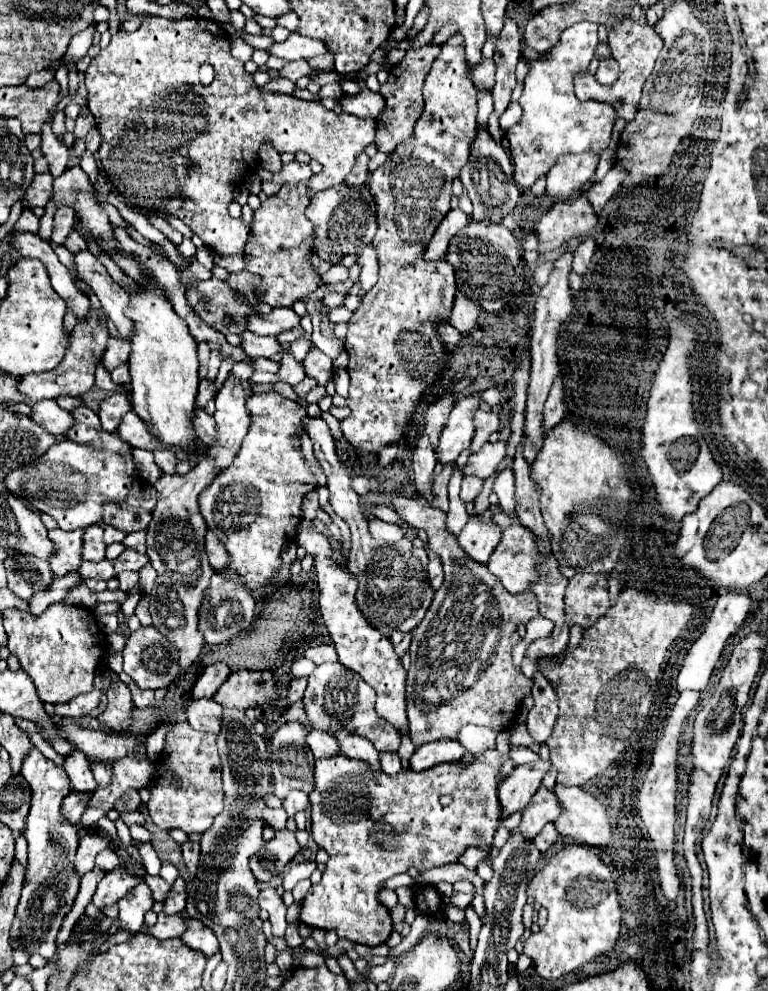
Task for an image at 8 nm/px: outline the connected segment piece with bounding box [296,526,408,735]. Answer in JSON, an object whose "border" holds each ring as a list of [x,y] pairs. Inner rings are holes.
{"border":[[[298,528],[296,532],[298,546],[306,548],[308,554],[314,554],[316,576],[318,576],[318,590],[320,590],[320,610],[324,624],[328,626],[330,638],[338,652],[338,660],[342,666],[360,674],[370,686],[376,690],[376,712],[390,720],[390,723],[402,734],[408,733],[408,718],[404,714],[404,686],[406,686],[406,672],[402,668],[400,658],[394,652],[392,642],[382,636],[376,628],[368,626],[360,610],[354,606],[354,592],[356,592],[356,578],[346,572],[344,566],[336,564],[332,556],[330,542],[326,534],[312,528]]]}

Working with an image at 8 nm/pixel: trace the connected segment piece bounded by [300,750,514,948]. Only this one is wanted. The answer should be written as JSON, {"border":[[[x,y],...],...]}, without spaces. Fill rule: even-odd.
{"border":[[[488,750],[484,754],[478,754],[476,756],[476,762],[468,768],[460,766],[460,764],[438,764],[434,768],[428,768],[424,772],[414,772],[414,770],[400,770],[396,776],[390,776],[390,774],[384,774],[382,770],[372,770],[366,762],[360,762],[360,760],[354,760],[354,758],[348,758],[348,756],[332,756],[332,758],[320,758],[316,760],[314,764],[314,792],[310,792],[308,800],[310,800],[310,818],[312,818],[312,838],[314,842],[324,848],[328,854],[330,854],[330,860],[326,862],[326,870],[322,874],[322,880],[318,884],[314,884],[304,902],[302,902],[302,914],[300,914],[300,920],[312,928],[320,928],[320,930],[336,930],[338,938],[346,938],[346,940],[352,940],[356,944],[364,944],[364,946],[378,946],[378,944],[384,944],[386,938],[390,936],[392,932],[392,920],[390,920],[390,914],[388,910],[380,904],[378,900],[378,892],[380,892],[380,882],[388,880],[390,876],[398,874],[398,872],[406,872],[408,868],[416,868],[416,870],[428,870],[428,868],[434,868],[434,866],[442,866],[442,864],[450,864],[450,862],[458,862],[458,858],[464,854],[464,850],[468,846],[482,846],[482,848],[488,848],[492,844],[492,836],[500,824],[500,802],[496,798],[496,786],[514,770],[514,762],[510,760],[508,754],[500,754],[498,750]],[[444,794],[450,794],[452,796],[452,802],[448,806],[442,806],[440,804],[440,796]]]}

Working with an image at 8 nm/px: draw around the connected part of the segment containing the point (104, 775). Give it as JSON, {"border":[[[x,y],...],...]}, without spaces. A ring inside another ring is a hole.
{"border":[[[92,766],[92,772],[94,772],[94,780],[98,782],[100,788],[110,784],[110,780],[112,780],[112,766]]]}

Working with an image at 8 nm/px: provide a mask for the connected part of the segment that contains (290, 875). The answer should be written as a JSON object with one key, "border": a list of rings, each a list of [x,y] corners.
{"border":[[[298,864],[298,868],[294,868],[294,870],[288,868],[288,872],[282,878],[282,888],[286,892],[290,892],[302,878],[308,878],[308,872],[314,872],[314,868],[316,868],[314,864]]]}

